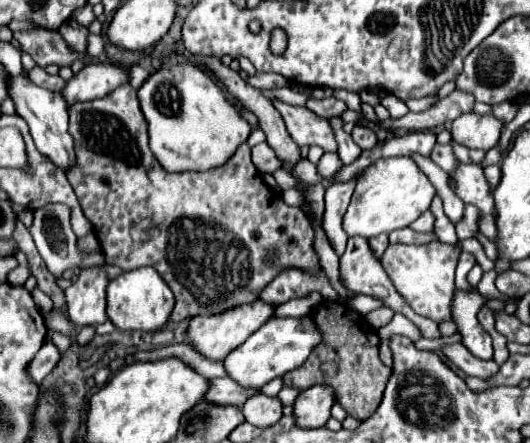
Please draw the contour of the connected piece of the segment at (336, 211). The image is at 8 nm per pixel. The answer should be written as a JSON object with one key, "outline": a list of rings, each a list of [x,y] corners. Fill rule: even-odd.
{"outline":[[[355,180],[349,182],[337,182],[331,184],[325,192],[325,218],[323,218],[323,230],[337,252],[337,256],[343,256],[345,244],[347,244],[347,234],[343,234],[343,214],[349,206],[351,194],[355,188]]]}

